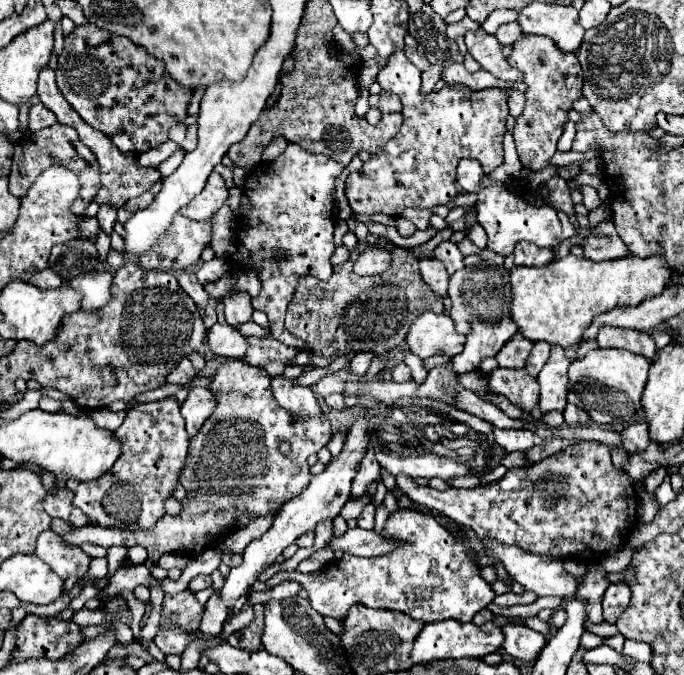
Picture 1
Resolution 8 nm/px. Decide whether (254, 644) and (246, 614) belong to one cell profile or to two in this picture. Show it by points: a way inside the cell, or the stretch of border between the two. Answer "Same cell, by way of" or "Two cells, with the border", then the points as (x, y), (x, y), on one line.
Two cells, with the border (226, 640), (231, 634), (233, 634), (233, 632), (241, 631), (243, 628), (249, 626), (249, 624), (253, 621), (253, 606)

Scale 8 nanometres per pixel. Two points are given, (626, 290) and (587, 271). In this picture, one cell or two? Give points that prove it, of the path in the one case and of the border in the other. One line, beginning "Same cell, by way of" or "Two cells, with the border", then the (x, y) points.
Same cell, by way of (607, 284)

